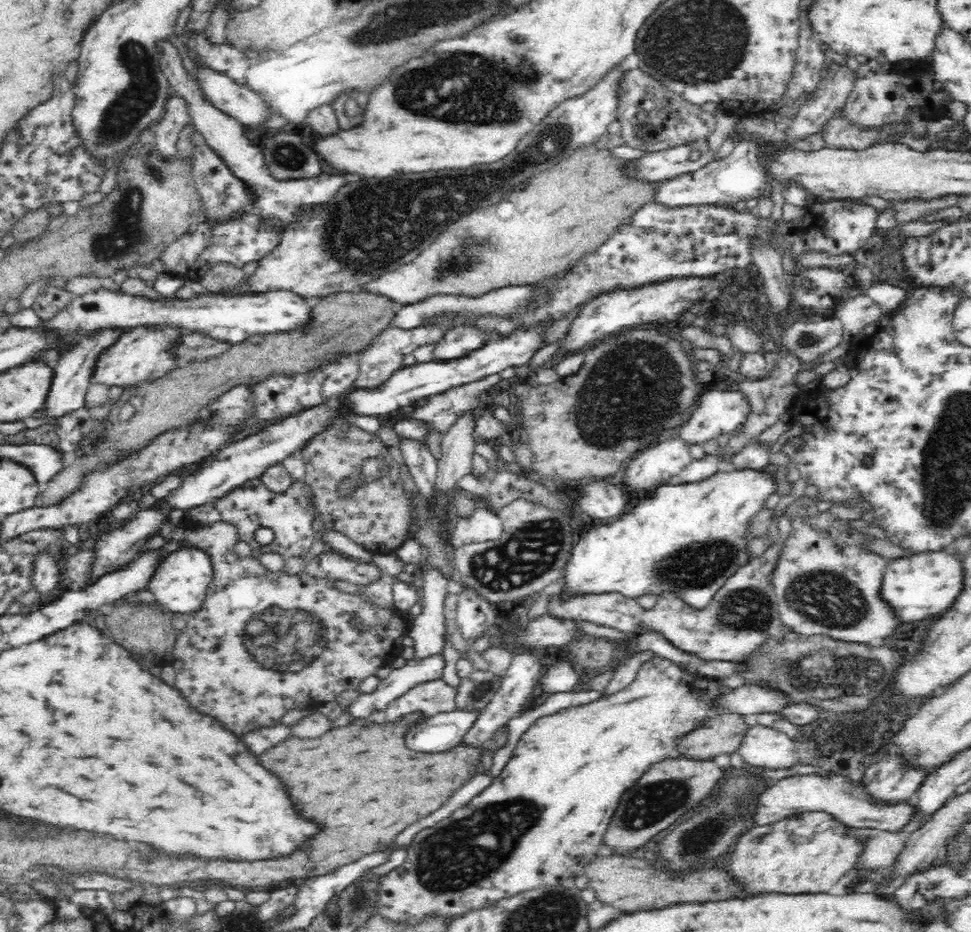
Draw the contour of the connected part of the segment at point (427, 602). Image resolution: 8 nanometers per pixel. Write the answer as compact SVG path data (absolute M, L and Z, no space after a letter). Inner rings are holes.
M430 568L424 574L420 589L422 612L414 617L412 628L407 634L414 640L412 661L421 661L429 656L439 655L445 645L444 599L448 592L448 580L441 568Z

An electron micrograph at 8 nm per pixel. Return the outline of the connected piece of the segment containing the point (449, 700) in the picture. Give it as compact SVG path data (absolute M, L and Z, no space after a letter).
M442 679L418 683L386 706L386 718L394 724L414 714L427 719L440 712L456 710L455 696L456 689Z

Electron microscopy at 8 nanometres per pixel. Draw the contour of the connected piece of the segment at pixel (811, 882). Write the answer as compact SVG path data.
M805 812L770 824L750 828L734 846L728 872L746 892L818 894L828 892L842 876L854 868L862 854L862 841L846 835L846 825L828 813Z

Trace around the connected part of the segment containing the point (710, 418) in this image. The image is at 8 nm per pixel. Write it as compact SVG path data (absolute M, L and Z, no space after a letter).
M711 386L696 398L693 412L686 419L688 422L680 426L680 438L688 446L701 444L712 438L725 439L727 435L742 427L748 412L750 412L749 400L740 391L721 391Z

